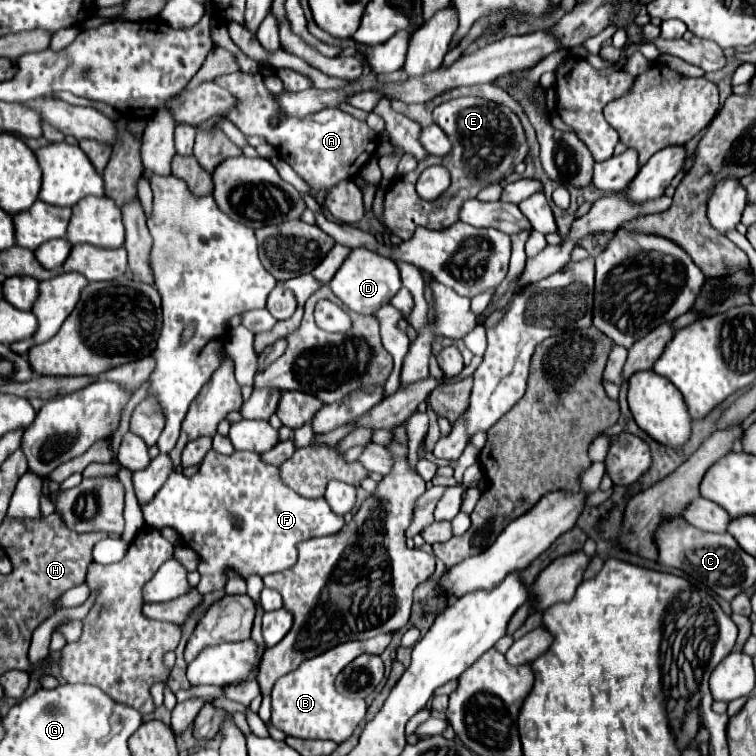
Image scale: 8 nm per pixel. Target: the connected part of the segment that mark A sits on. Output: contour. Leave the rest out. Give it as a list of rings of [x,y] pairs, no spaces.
[[[223,74],[217,76],[215,82],[225,90],[233,92],[243,104],[233,108],[227,118],[245,134],[245,136],[261,136],[271,146],[283,154],[283,160],[309,184],[311,196],[317,200],[319,206],[325,206],[325,198],[329,190],[343,182],[355,178],[365,162],[377,152],[377,134],[367,126],[367,122],[353,118],[347,112],[337,108],[325,108],[317,114],[307,116],[305,120],[287,118],[279,112],[277,102],[271,98],[269,90],[263,84],[261,74]]]

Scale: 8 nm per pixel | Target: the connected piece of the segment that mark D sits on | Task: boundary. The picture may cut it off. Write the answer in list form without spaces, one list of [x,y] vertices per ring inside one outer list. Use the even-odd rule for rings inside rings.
[[[355,248],[355,250],[351,250],[351,254],[345,258],[343,266],[337,270],[333,280],[329,282],[329,288],[351,312],[357,312],[361,316],[371,316],[381,306],[389,304],[389,300],[399,292],[401,276],[391,258],[385,258],[385,256],[365,250],[365,248]]]

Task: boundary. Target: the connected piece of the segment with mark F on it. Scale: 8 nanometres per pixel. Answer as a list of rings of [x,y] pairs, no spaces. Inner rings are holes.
[[[211,449],[203,458],[197,474],[187,478],[181,472],[171,472],[161,490],[147,504],[143,504],[141,510],[147,526],[159,530],[165,526],[175,528],[181,534],[183,544],[193,548],[201,556],[201,582],[197,586],[201,594],[223,588],[227,568],[233,568],[243,578],[247,578],[249,574],[265,576],[271,572],[281,572],[295,564],[295,546],[299,542],[315,536],[335,534],[345,524],[343,516],[335,514],[323,498],[303,498],[297,496],[293,490],[285,488],[279,480],[279,468],[265,464],[261,454],[257,452],[233,452],[231,456],[223,456]]]

